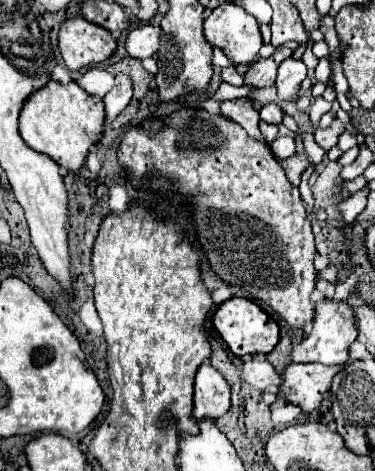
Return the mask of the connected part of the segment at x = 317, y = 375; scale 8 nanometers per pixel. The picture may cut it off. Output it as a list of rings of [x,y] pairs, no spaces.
[[[319,362],[289,364],[283,372],[283,386],[279,386],[279,396],[287,402],[301,406],[305,414],[319,408],[323,394],[331,388],[333,376],[343,370],[343,366],[325,366]]]

